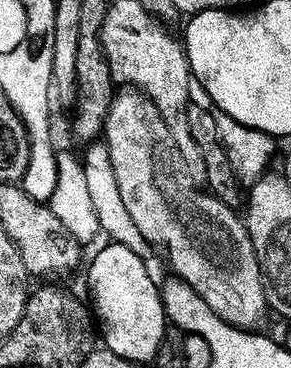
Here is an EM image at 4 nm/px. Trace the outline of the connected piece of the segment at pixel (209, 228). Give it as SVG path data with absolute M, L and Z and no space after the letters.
M135 88L121 90L124 91L121 94L119 91L113 97L102 138L109 148L121 200L136 225L135 233L141 239L144 237L146 241L164 249L164 254L172 265L171 273L190 284L190 288L194 288L194 292L198 292L198 296L202 296L202 300L210 304L210 308L223 322L241 328L255 327L255 322L264 313L269 313L270 307L266 283L260 275L258 256L248 235L245 219L241 215L239 218L235 209L225 208L222 200L193 182L182 160L182 152L178 152L178 144L170 128L166 128L166 120L162 120L162 112L158 112L156 105Z

